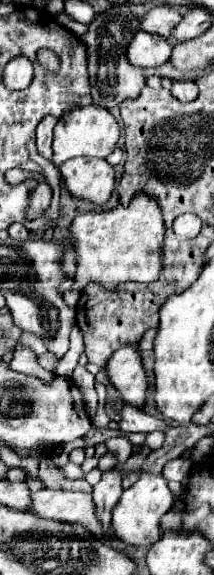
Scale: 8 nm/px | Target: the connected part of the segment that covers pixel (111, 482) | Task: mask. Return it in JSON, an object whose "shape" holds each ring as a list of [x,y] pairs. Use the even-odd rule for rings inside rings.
{"shape":[[[113,467],[103,473],[97,485],[93,485],[93,501],[97,505],[97,517],[105,527],[105,535],[109,535],[109,527],[111,527],[111,509],[115,507],[115,503],[123,493],[121,479],[123,479],[123,473]]]}

